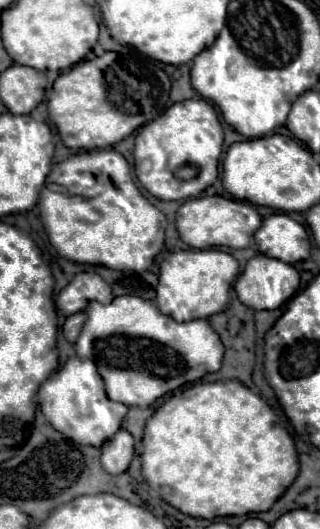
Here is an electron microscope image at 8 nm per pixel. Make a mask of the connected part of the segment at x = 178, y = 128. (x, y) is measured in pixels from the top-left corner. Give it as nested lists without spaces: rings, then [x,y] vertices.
[[[202,97],[174,103],[138,131],[134,143],[136,177],[150,195],[164,201],[198,197],[218,177],[222,137],[224,131],[212,103]]]

